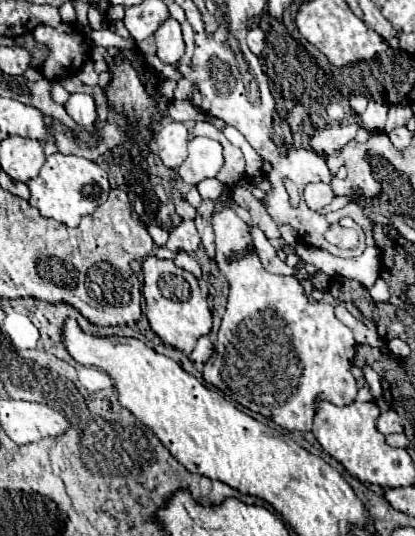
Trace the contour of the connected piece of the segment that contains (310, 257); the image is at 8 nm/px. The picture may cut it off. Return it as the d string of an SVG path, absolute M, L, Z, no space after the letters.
M297 243L297 255L305 263L313 263L319 271L325 271L327 275L341 275L353 281L359 281L363 287L371 287L375 279L381 273L381 249L377 245L371 245L363 251L363 255L353 259L339 259L329 255L323 249L313 249L307 245Z

